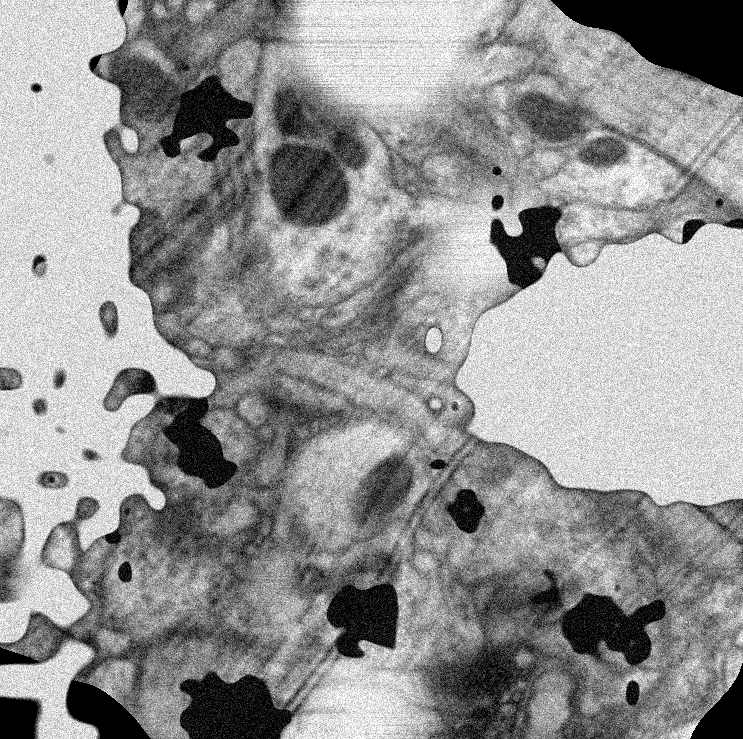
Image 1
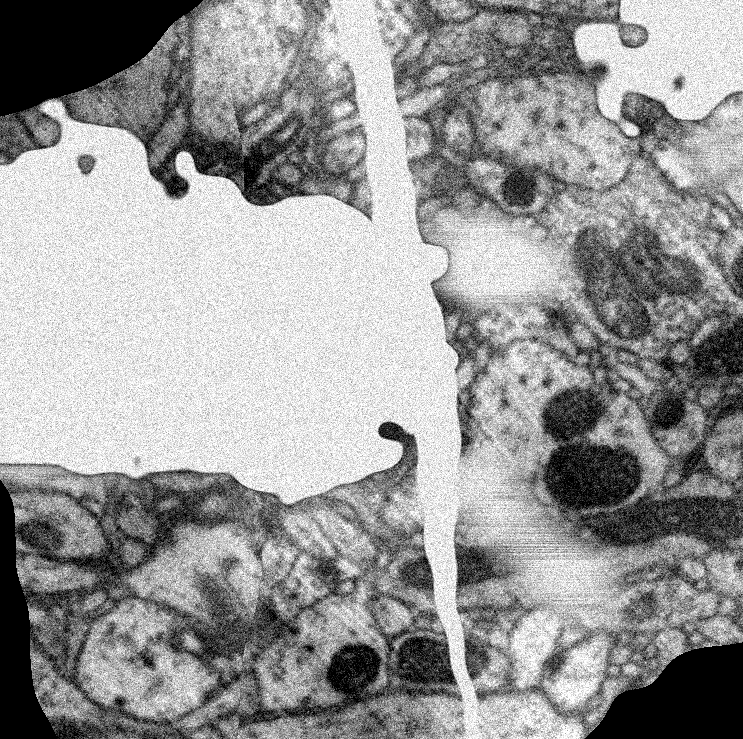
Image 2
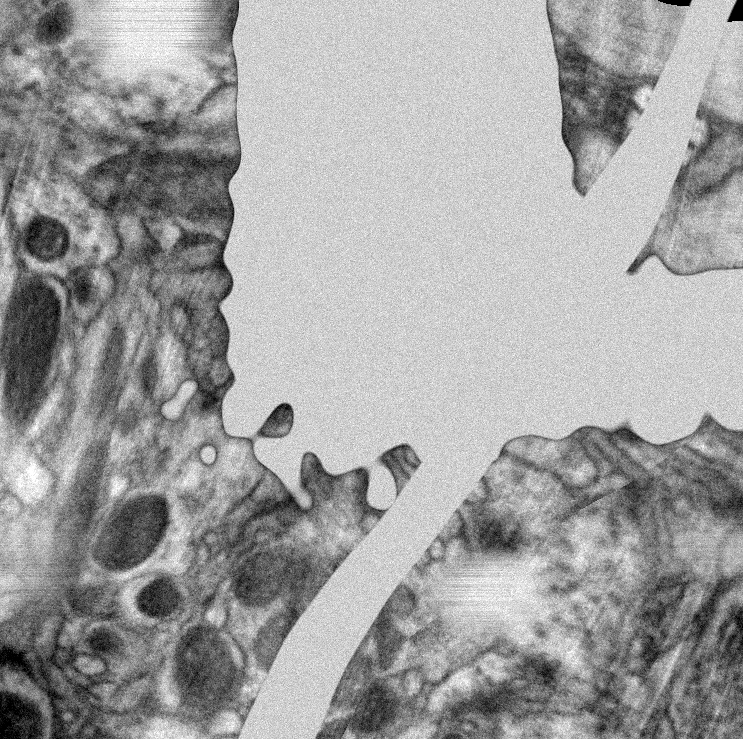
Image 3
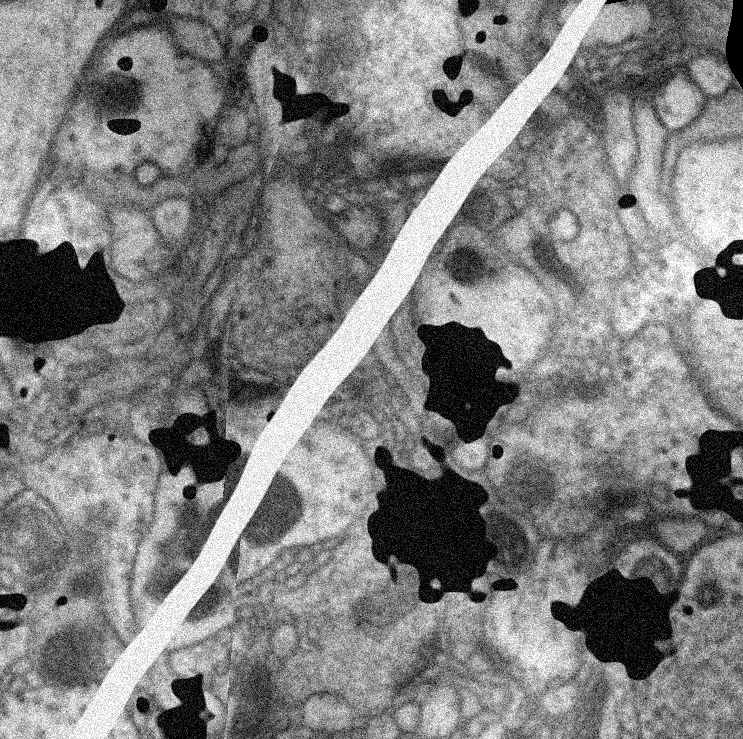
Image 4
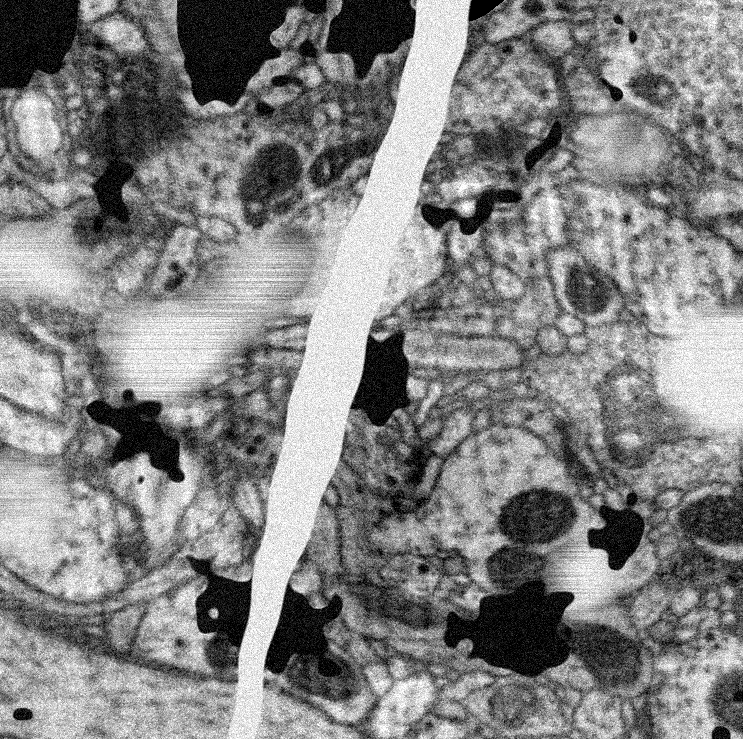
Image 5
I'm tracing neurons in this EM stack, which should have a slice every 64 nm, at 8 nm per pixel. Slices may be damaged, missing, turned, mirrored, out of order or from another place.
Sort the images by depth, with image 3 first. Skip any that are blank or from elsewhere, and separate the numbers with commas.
3, 2, 5, 1, 4

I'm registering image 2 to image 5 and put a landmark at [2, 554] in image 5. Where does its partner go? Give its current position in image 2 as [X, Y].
[93, 699]

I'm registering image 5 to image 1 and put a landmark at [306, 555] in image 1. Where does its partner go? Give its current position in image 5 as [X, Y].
[335, 189]

